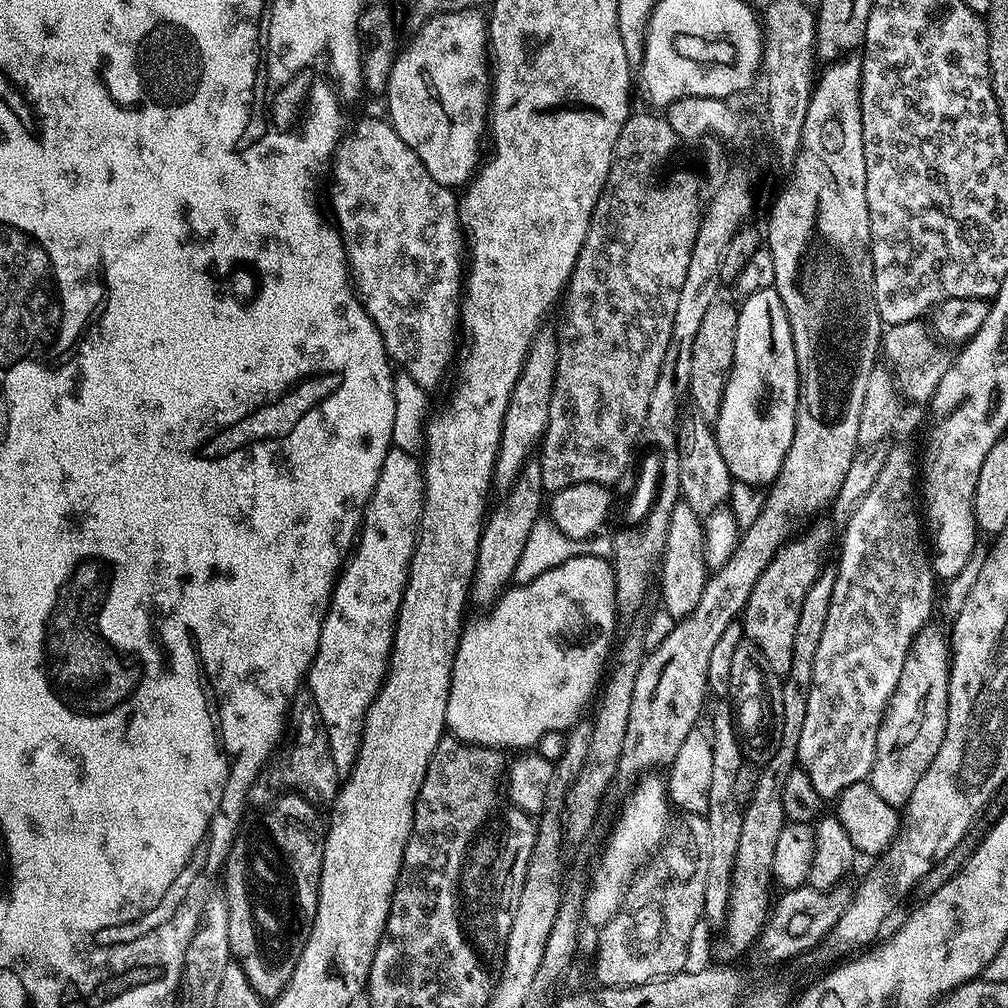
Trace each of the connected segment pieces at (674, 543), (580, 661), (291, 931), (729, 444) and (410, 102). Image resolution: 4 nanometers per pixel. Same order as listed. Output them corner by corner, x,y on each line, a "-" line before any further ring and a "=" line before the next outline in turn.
679,502
670,514
665,550
660,559
659,603
676,621
683,616
688,616
690,610
694,610
694,606
698,606
698,598
702,598
702,590
706,586
709,575
710,568
704,561
704,520
685,502
=
575,556
570,558
566,562
562,562
558,566
554,566
550,570
546,570
546,574
542,574
538,578
534,578
534,582
529,584
516,584
515,586
509,587
505,591
504,595
500,597
499,600
492,606
491,610
487,613
488,616
485,620
480,621
478,624
472,625
470,628
465,627
463,629
462,635
460,637
460,645
456,651
456,657
454,658
454,666
452,667
452,681
450,682
450,698
448,699
448,705
446,706
446,728
451,735
455,736
457,740
465,744
473,744
478,748
495,748
497,750
505,750
504,748
520,748
516,750
528,750
533,746
539,745
540,739
546,734
551,732
563,732
567,733
571,726
576,723
577,720
581,719
585,715
584,707
587,706
588,702
592,698
592,694
597,693
598,687
601,685
602,677
605,675
606,666
604,668
604,663
609,663
610,653
613,651
614,642
612,646
612,639
616,636
616,626
618,627
618,619
616,614
616,604
615,604
615,570
611,563
603,556
=
277,796
261,811
264,812
261,816
247,817
246,826
237,831
236,839
232,841
232,848
228,851
222,869
222,874
225,875
224,888
228,891
226,903
230,918
230,950
244,968
250,986
264,1002
275,1000
282,994
282,990
286,990
294,974
294,966
298,966
298,958
302,958
302,950
306,950
306,942
314,926
326,835
325,817
323,820
316,808
319,807
307,796
=
775,287
766,290
758,290
754,294
743,297
739,305
737,314
737,337
734,338
734,360
732,372
729,374
728,385
725,387
725,394
722,398
720,412
714,421
714,433
717,446
721,448
722,458
725,459
726,466
732,475
733,481
741,480
757,486
771,485
776,479
776,475
782,470
782,462
786,458
786,450
790,450
790,442
794,438
794,422
796,421
796,403
800,397
800,375
796,369
796,359
794,358
794,338
790,334
790,322
784,309
782,298
776,293
=
475,8
438,14
434,18
427,20
421,28
415,29
413,36
416,37
414,37
405,48
403,45
403,47
399,49
396,60
392,64
392,73
388,75
388,90
386,93
388,113
386,113
386,119
392,124
398,134
398,138
402,138
402,142
406,142
406,146
410,146
410,150
414,150
414,154
418,154
422,166
426,166
426,170
430,170
430,178
434,178
434,182
438,182
442,186
455,189
457,187
456,184
460,184
459,186
467,185
482,160
482,152
480,156
480,139
482,139
483,136
485,139
486,117
490,112
490,49
488,46
486,16
483,11

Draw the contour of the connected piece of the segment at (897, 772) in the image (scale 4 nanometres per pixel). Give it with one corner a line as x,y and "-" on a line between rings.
932,626
925,627
912,643
902,678
898,678
898,686
878,730
876,763
870,782
888,804
907,805
914,794
916,779
926,774
930,762
934,762
934,754
938,754
938,746
942,746
948,717
949,663
949,637
935,632

